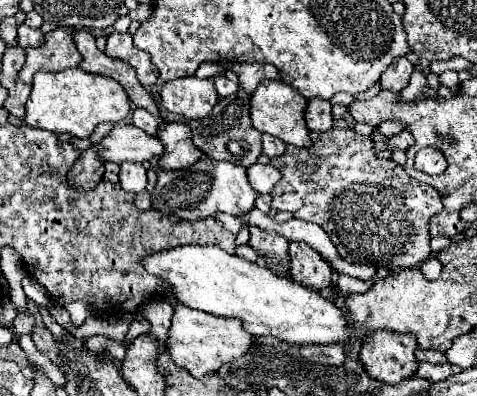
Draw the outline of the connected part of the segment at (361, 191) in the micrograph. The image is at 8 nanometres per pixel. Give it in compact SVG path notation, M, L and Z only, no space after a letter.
M332 127L330 131L310 131L312 147L300 149L286 145L284 155L272 159L282 171L282 179L272 189L272 207L278 211L290 211L296 219L318 223L336 245L338 253L350 263L366 263L374 267L386 267L392 271L420 267L430 255L430 219L444 209L440 193L428 185L412 179L402 165L392 159L378 159L372 151L372 139L356 133L354 129Z

